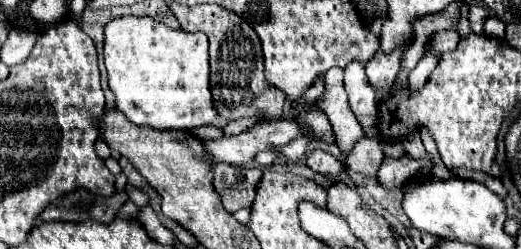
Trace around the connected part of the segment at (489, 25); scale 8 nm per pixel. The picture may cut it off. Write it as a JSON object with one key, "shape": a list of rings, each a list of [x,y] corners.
{"shape":[[[489,16],[485,20],[485,34],[491,38],[505,38],[505,24],[497,16]]]}

